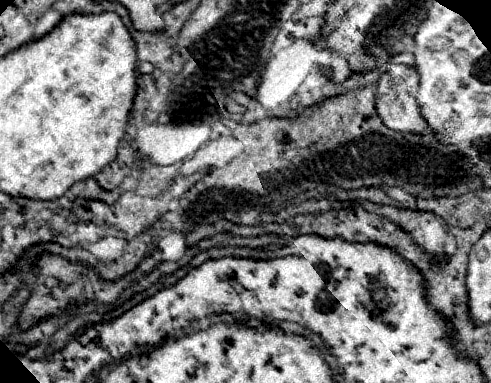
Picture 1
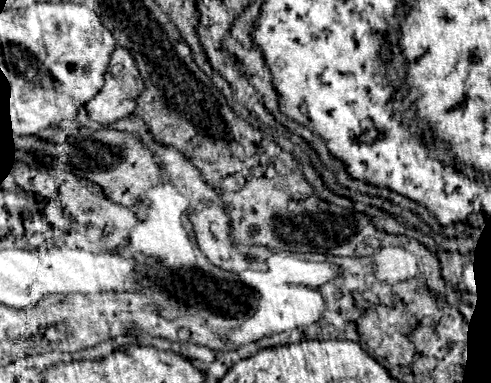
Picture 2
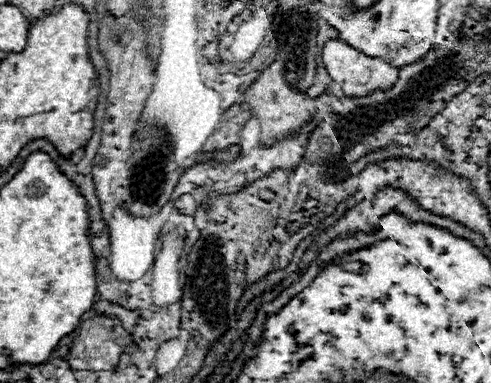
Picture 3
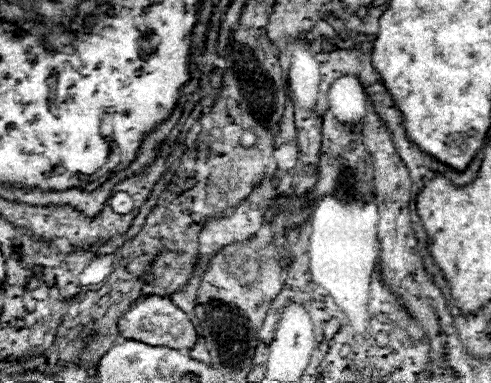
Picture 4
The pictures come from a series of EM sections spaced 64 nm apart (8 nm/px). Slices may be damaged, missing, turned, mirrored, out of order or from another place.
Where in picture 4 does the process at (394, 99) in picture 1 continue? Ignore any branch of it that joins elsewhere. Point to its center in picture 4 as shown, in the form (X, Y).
(154, 320)

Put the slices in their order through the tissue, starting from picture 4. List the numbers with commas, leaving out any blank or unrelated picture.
4, 3, 2, 1

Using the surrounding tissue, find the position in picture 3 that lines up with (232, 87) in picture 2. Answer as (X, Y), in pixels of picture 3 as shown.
(356, 196)

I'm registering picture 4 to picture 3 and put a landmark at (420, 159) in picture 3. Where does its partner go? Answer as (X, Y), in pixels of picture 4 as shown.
(79, 263)

